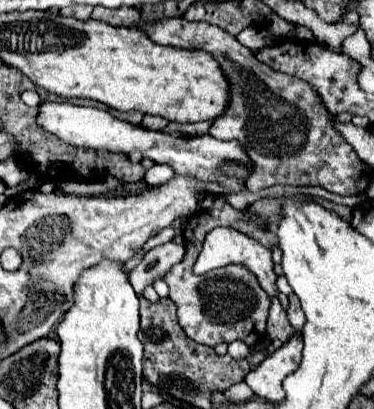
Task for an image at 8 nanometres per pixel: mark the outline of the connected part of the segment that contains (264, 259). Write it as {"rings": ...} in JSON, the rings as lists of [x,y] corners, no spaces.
{"rings":[[[216,227],[212,229],[208,235],[206,235],[206,241],[204,241],[204,249],[194,265],[194,273],[202,275],[210,269],[218,269],[218,267],[224,267],[224,265],[230,265],[230,263],[240,263],[244,267],[248,267],[260,281],[262,289],[268,293],[268,295],[276,295],[278,293],[278,287],[276,287],[276,273],[272,269],[272,255],[270,255],[270,249],[264,247],[262,243],[258,243],[256,239],[236,231],[236,229],[230,229],[230,227]]]}

